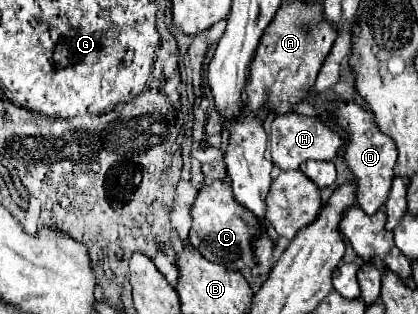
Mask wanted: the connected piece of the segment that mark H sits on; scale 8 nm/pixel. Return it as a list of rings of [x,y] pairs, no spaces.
[[[302,114],[276,116],[270,124],[268,144],[272,150],[272,162],[282,170],[298,170],[306,160],[334,160],[334,156],[344,148],[346,140],[340,132],[334,132],[320,118],[308,118]]]

